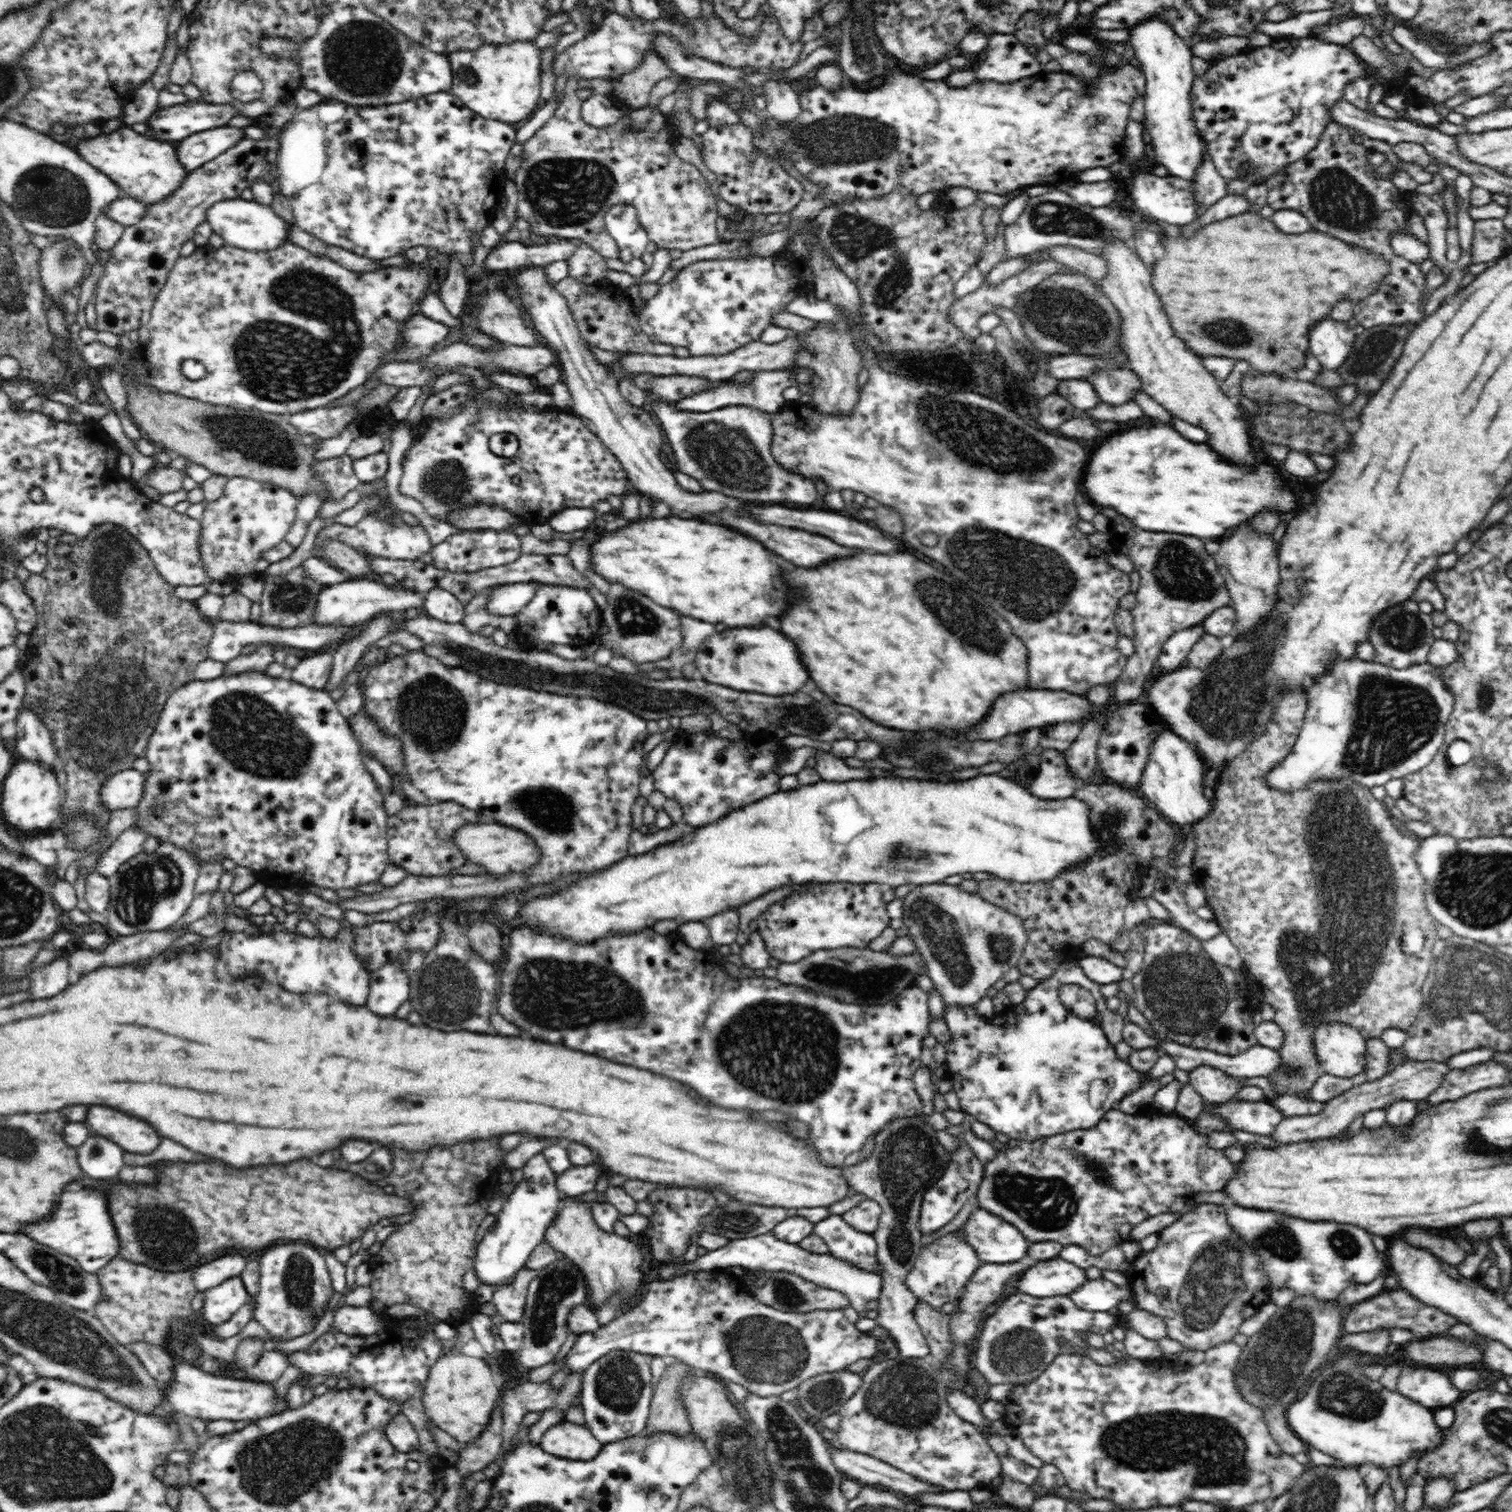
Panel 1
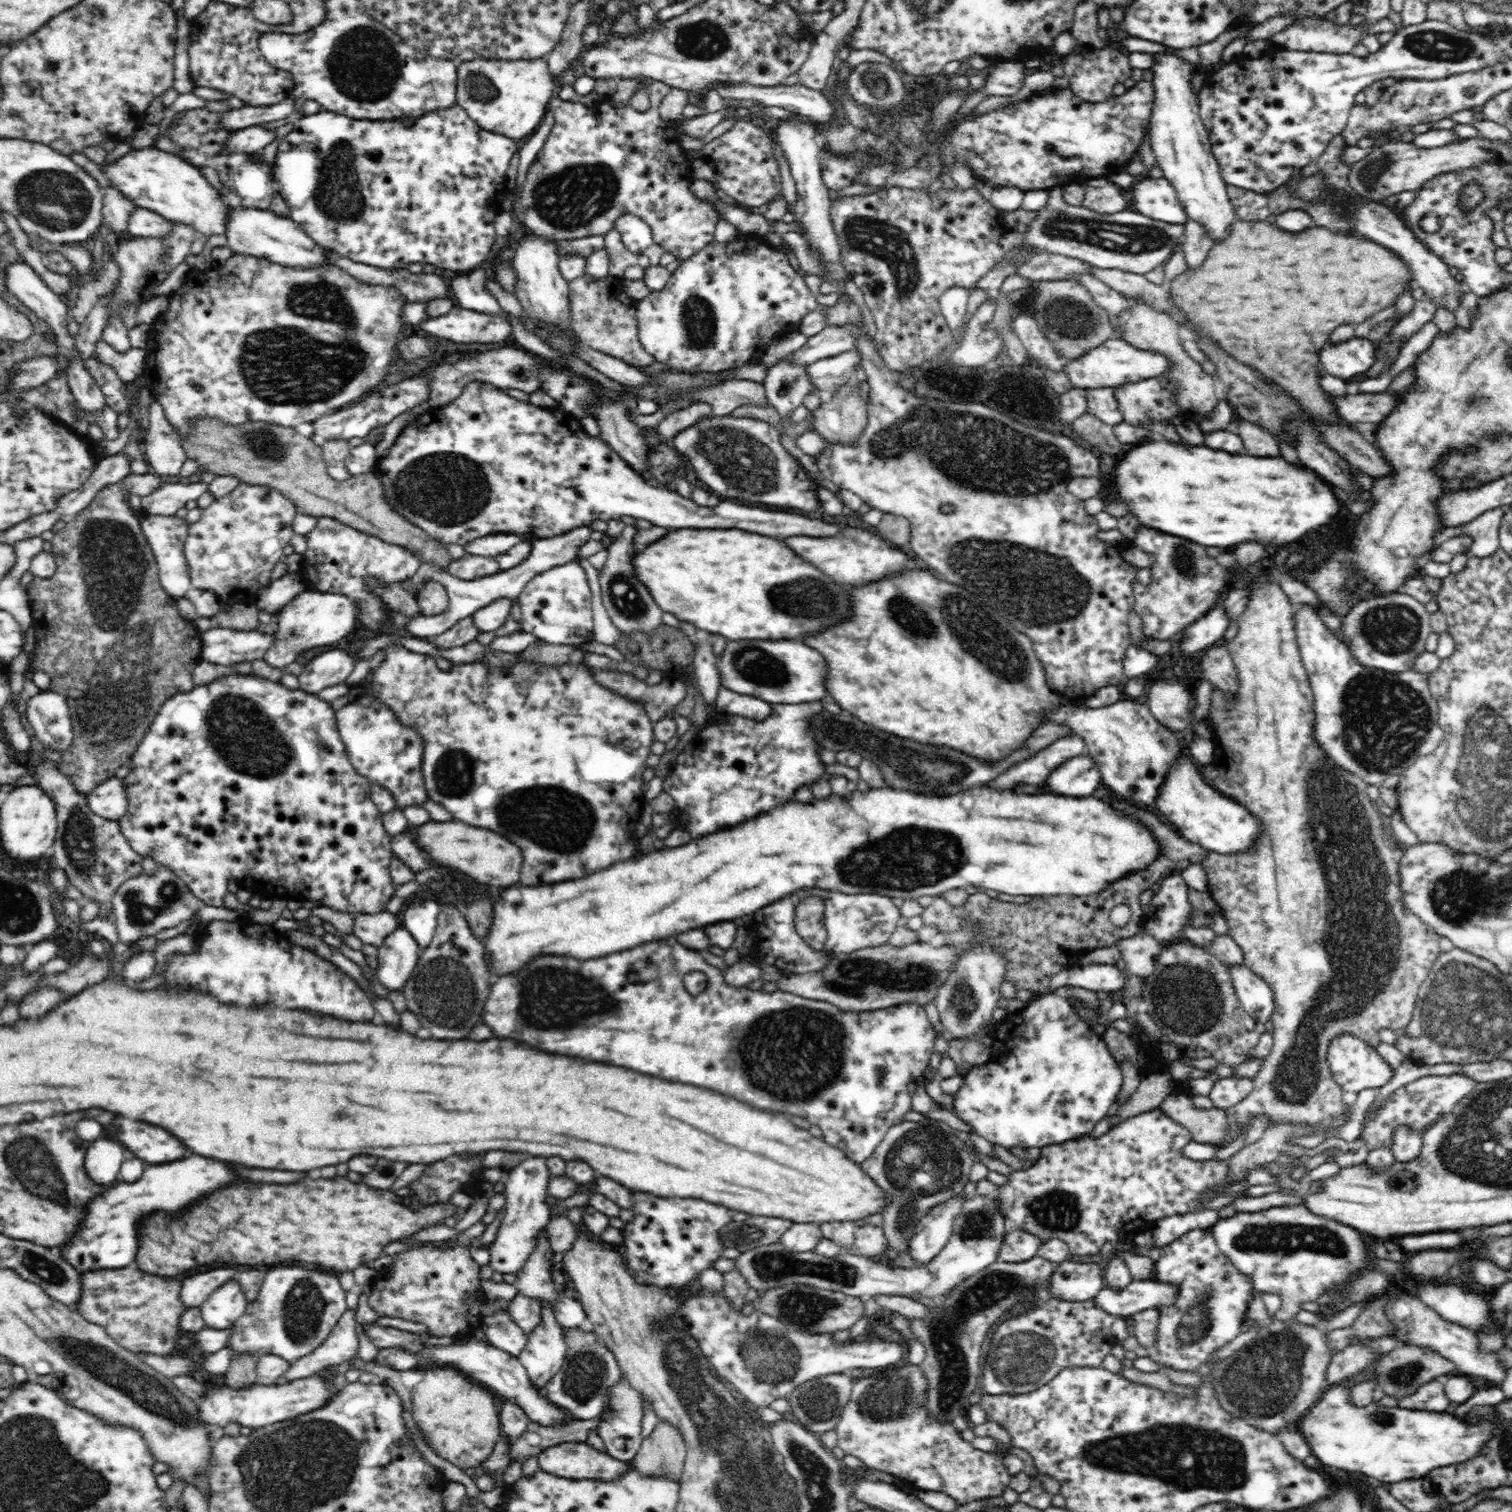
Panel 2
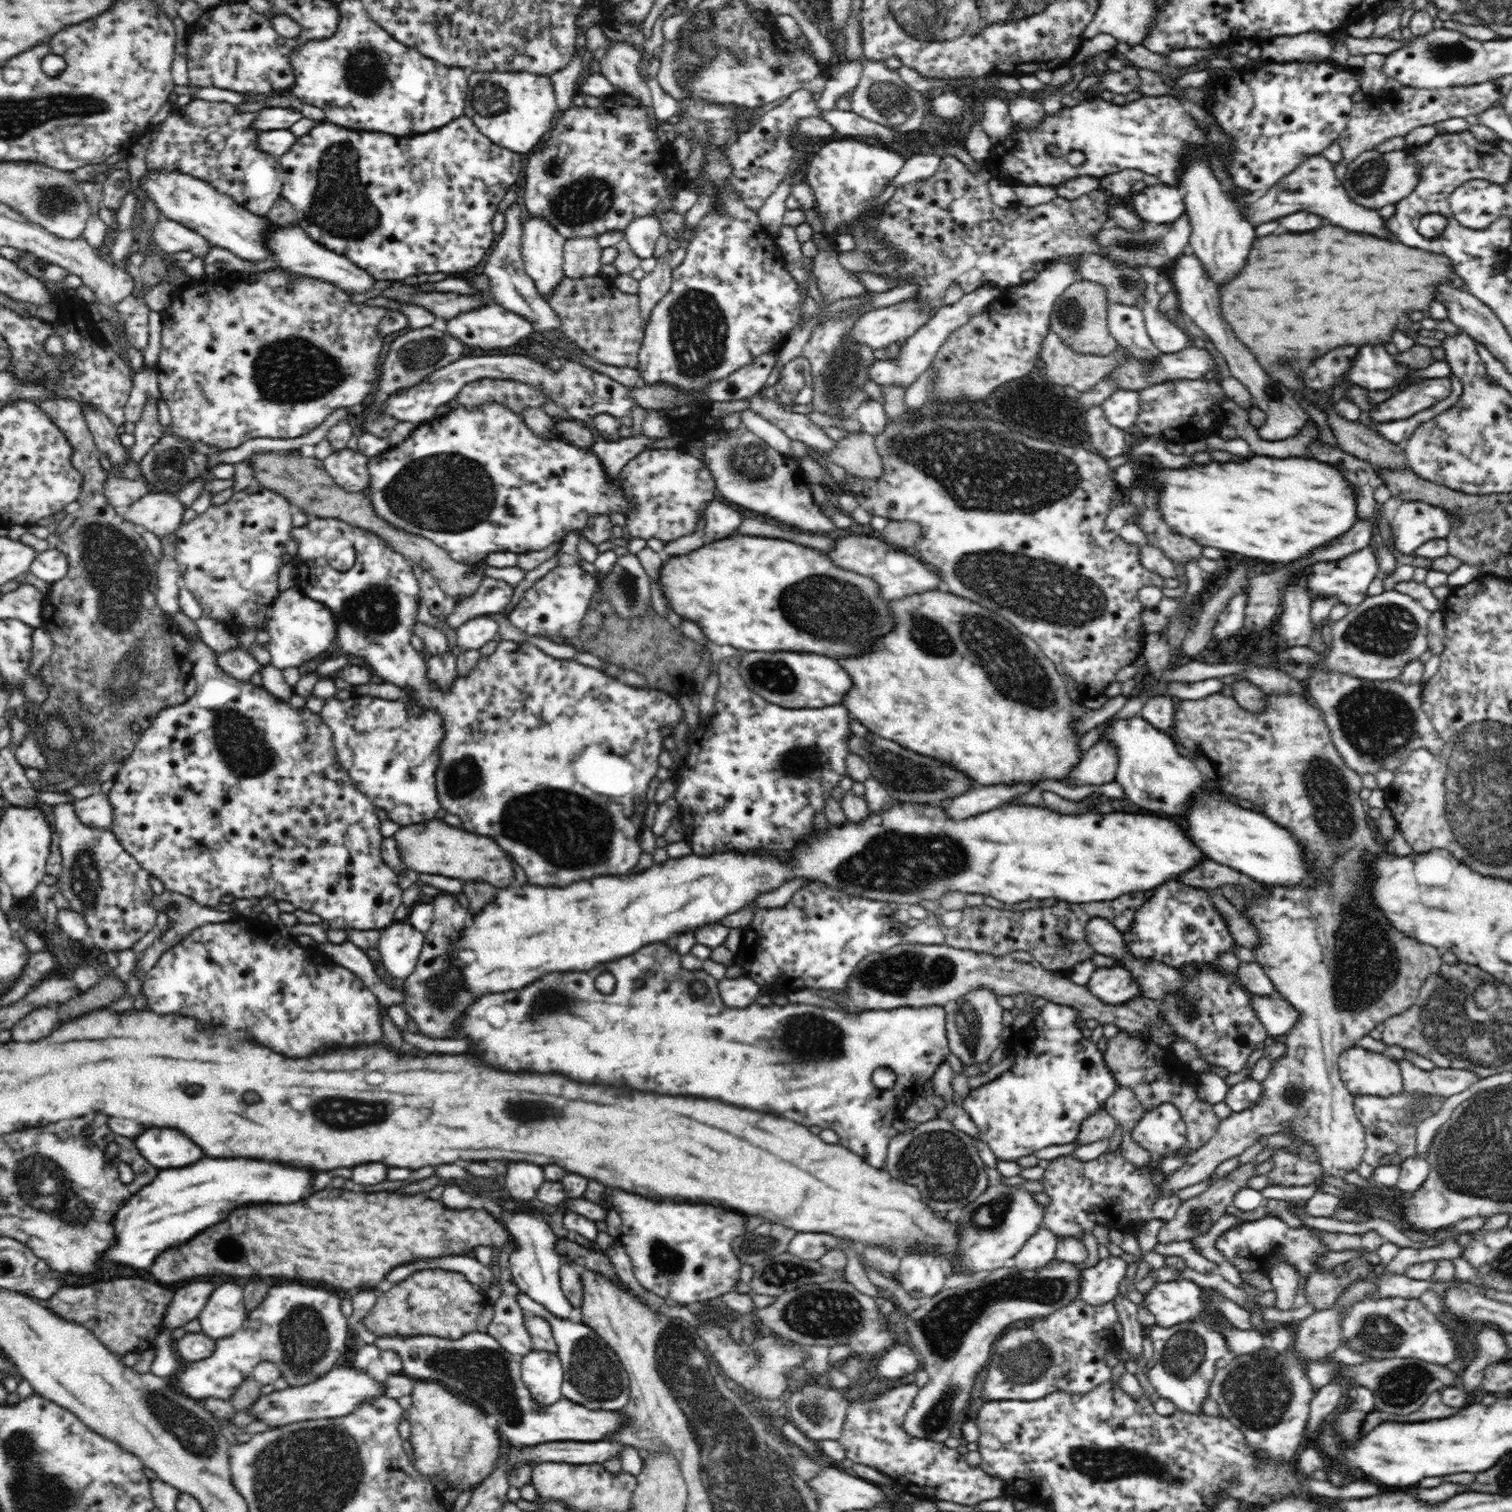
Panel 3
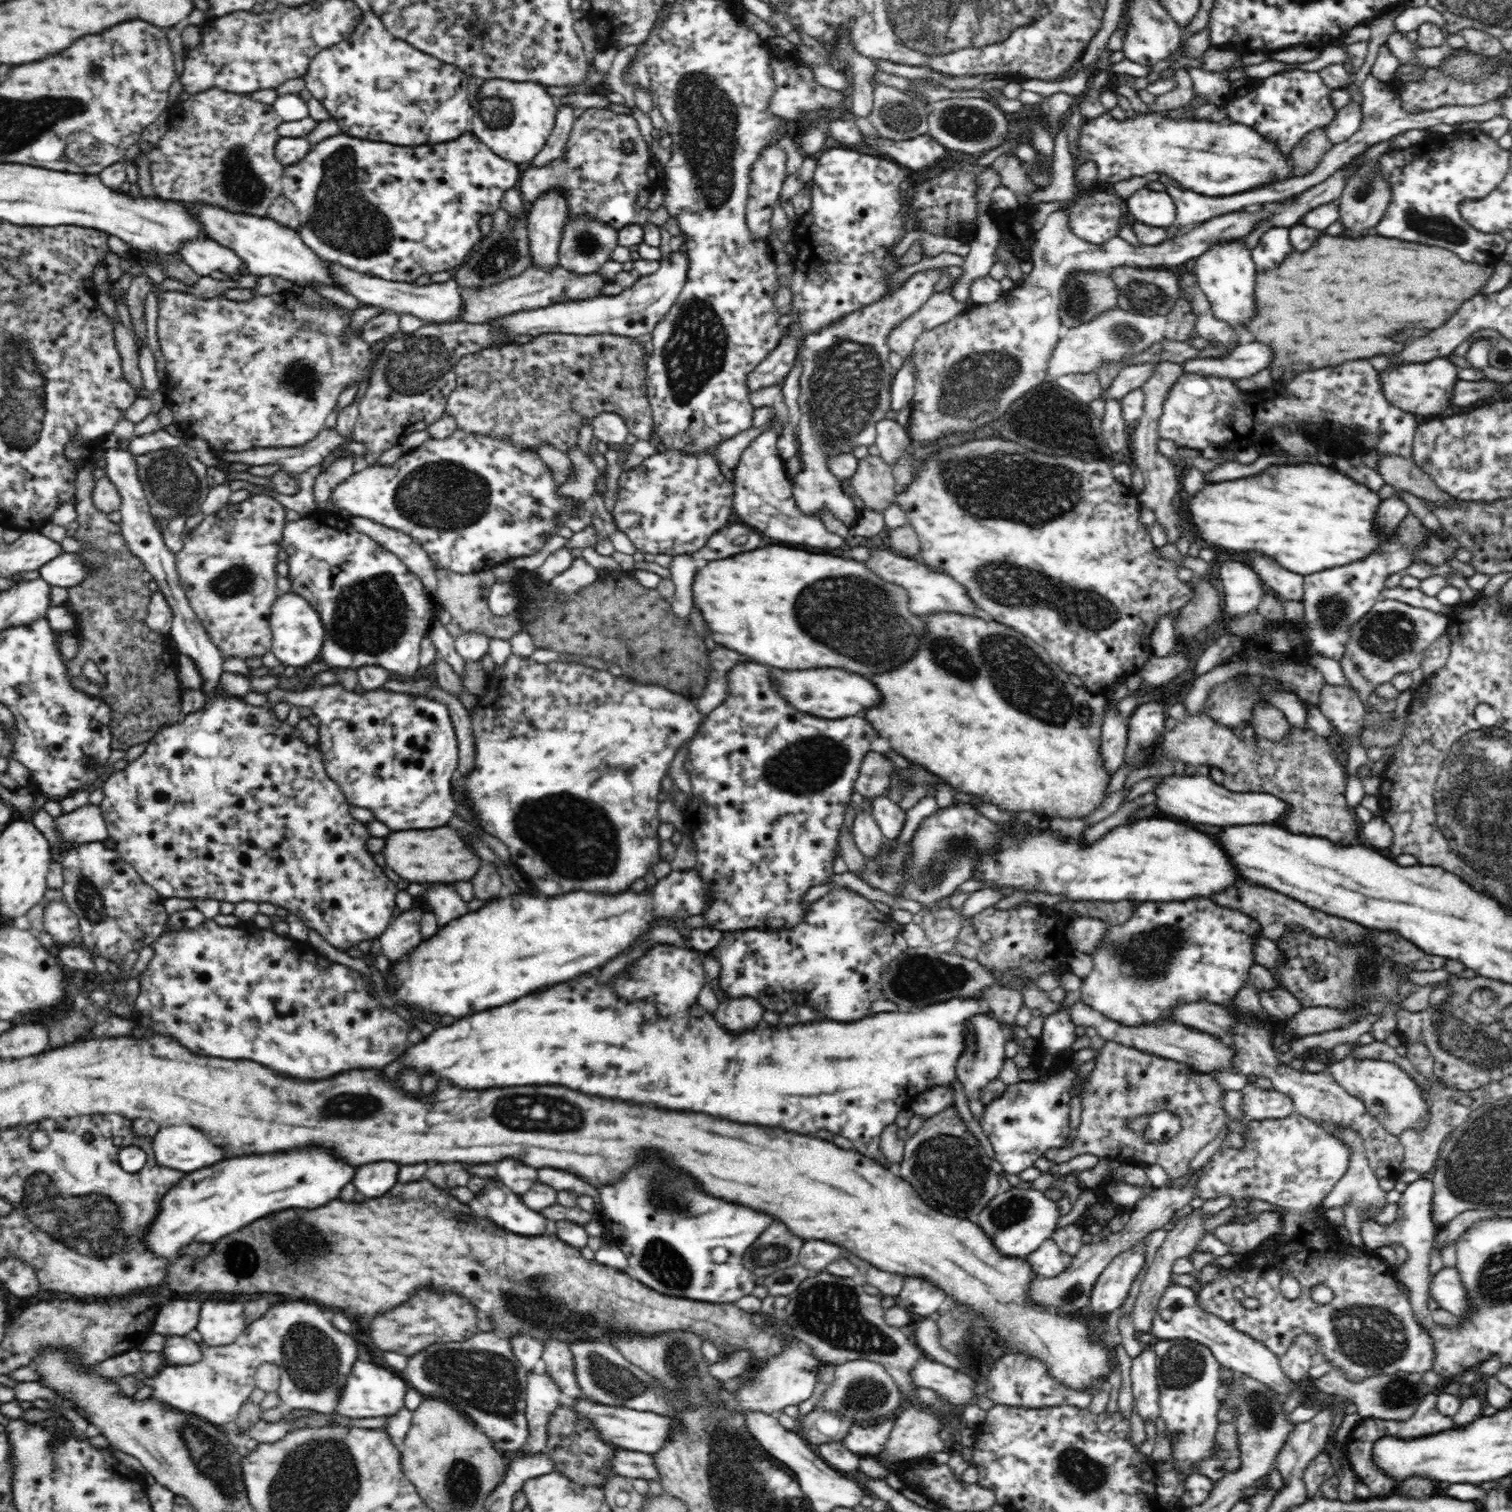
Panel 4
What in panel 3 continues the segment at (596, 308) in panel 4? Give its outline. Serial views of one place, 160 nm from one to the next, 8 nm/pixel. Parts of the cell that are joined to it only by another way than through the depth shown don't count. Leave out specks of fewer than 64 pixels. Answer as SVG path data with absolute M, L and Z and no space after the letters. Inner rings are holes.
M494 304L483 307L473 312L460 314L456 319L448 320L446 323L446 333L460 339L466 346L479 349L506 348L517 344L522 338L527 339L534 334L530 320L520 317L514 312L505 310L502 306Z

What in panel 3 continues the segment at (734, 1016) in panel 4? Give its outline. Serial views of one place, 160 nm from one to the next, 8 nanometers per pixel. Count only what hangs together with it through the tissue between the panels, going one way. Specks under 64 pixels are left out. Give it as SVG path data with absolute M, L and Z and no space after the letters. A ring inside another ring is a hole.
M739 976L733 979L724 978L718 981L718 990L722 1002L728 1008L746 1008L756 1003L761 987L754 979Z

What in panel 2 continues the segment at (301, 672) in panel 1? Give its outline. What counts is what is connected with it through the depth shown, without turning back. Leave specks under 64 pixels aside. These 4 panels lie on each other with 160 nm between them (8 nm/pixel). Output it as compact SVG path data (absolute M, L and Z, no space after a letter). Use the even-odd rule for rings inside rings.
M344 647L340 648L340 650L330 648L330 650L318 655L307 666L304 667L301 676L298 677L300 689L306 693L316 695L325 688L343 684L352 674L354 668L355 658L348 654L344 650Z

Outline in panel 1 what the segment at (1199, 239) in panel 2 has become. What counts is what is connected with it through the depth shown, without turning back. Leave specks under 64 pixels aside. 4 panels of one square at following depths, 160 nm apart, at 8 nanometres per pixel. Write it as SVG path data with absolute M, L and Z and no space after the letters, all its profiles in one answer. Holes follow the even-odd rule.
M1204 152L1204 160L1200 162L1200 166L1197 169L1197 175L1195 176L1194 186L1194 199L1198 203L1198 217L1202 217L1204 212L1230 194L1227 191L1227 180L1223 178L1218 171L1214 163L1211 161L1208 152Z

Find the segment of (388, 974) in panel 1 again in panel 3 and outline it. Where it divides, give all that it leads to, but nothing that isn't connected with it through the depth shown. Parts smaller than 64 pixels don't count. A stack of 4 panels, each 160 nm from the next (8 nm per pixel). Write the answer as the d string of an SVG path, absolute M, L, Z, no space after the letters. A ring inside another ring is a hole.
M408 920L392 922L381 934L377 948L385 969L398 981L408 978L418 962L424 934Z

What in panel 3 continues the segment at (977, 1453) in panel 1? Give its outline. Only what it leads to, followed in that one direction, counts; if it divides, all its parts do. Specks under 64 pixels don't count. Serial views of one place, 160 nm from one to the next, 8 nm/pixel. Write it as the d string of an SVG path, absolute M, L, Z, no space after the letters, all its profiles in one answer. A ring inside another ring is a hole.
M913 1382L892 1387L885 1393L867 1401L851 1401L838 1440L844 1447L846 1456L856 1464L865 1464L880 1470L893 1482L897 1483L902 1492L915 1496L915 1498L930 1499L935 1502L948 1500L948 1502L972 1506L984 1502L984 1500L1002 1497L1006 1492L1003 1480L986 1474L980 1466L969 1467L964 1460L964 1456L959 1455L956 1449L948 1448L945 1442L934 1442L927 1438L912 1438L904 1432L903 1422L917 1392L918 1386Z

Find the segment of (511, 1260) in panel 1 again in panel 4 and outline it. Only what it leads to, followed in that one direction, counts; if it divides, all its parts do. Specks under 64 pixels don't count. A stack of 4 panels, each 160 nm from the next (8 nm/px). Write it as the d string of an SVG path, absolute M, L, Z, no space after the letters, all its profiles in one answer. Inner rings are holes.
M506 1158L496 1163L496 1174L499 1181L516 1194L527 1192L534 1183L538 1182L537 1170L514 1158Z

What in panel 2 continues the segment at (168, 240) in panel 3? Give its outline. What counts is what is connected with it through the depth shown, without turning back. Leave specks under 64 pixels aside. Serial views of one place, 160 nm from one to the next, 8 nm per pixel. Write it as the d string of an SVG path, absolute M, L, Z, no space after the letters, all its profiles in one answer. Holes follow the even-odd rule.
M137 207L135 212L128 218L128 232L132 237L154 237L162 239L172 233L171 220L164 218L154 212Z

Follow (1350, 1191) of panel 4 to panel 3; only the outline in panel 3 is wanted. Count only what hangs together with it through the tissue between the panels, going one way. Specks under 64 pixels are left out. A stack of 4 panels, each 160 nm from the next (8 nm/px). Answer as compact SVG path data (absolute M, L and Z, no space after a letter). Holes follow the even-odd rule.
M1305 694L1302 697L1266 695L1265 700L1266 708L1258 715L1244 710L1233 697L1181 700L1176 706L1175 722L1170 733L1179 746L1197 750L1211 762L1222 792L1249 800L1258 808L1258 813L1294 834L1306 848L1308 860L1314 860L1314 870L1324 878L1324 886L1318 886L1318 890L1308 890L1299 884L1269 886L1256 882L1262 885L1262 890L1254 898L1245 898L1243 890L1231 884L1218 888L1222 896L1252 921L1261 939L1258 948L1254 948L1256 962L1262 966L1280 996L1300 1011L1300 1020L1288 1034L1284 1034L1285 1055L1276 1058L1268 1076L1260 1082L1260 1100L1252 1108L1233 1112L1221 1120L1216 1135L1205 1146L1188 1155L1186 1163L1178 1171L1166 1177L1159 1188L1164 1195L1172 1195L1204 1181L1220 1164L1237 1158L1258 1140L1286 1130L1291 1130L1315 1147L1326 1175L1344 1179L1347 1174L1358 1171L1369 1148L1364 1127L1355 1115L1355 1095L1350 1094L1339 1075L1338 1058L1344 1050L1357 1046L1360 1038L1368 1035L1379 1023L1407 1011L1416 1002L1424 981L1436 974L1443 964L1441 950L1400 934L1368 898L1368 872L1362 864L1362 854L1376 854L1390 848L1388 843L1380 840L1376 830L1370 828L1365 811L1368 806L1359 796L1364 788L1362 774L1348 768L1332 744L1332 736L1321 711Z

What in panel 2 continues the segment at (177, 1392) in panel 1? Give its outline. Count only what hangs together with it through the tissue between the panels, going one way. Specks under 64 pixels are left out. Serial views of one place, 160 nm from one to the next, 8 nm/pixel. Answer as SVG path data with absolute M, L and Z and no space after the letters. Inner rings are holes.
M320 1373L314 1376L289 1381L284 1385L262 1385L259 1382L246 1388L232 1388L227 1384L209 1384L199 1404L200 1419L209 1425L225 1427L228 1423L238 1423L252 1429L276 1424L284 1420L315 1412L328 1404L328 1400L336 1394Z

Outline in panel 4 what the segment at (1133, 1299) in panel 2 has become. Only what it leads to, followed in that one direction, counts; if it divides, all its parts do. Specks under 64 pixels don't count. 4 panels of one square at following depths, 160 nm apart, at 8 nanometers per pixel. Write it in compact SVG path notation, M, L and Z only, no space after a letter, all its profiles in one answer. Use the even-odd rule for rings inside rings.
M1170 1284L1166 1288L1158 1303L1150 1333L1154 1338L1162 1340L1174 1340L1174 1338L1193 1340L1207 1346L1222 1368L1230 1368L1239 1374L1247 1374L1268 1388L1272 1388L1284 1398L1288 1398L1292 1392L1292 1381L1282 1372L1279 1357L1249 1334L1236 1330L1221 1320L1219 1316L1202 1310L1197 1303L1197 1294L1190 1287Z

